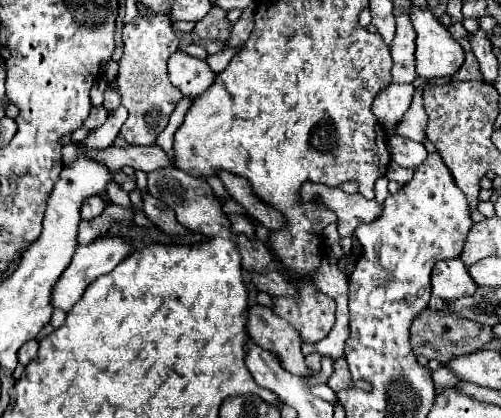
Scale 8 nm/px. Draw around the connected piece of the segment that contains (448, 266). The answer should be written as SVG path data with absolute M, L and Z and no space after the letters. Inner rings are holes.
M441 260L431 272L431 292L443 300L455 300L465 294L473 294L477 284L467 272L467 266L459 260Z

